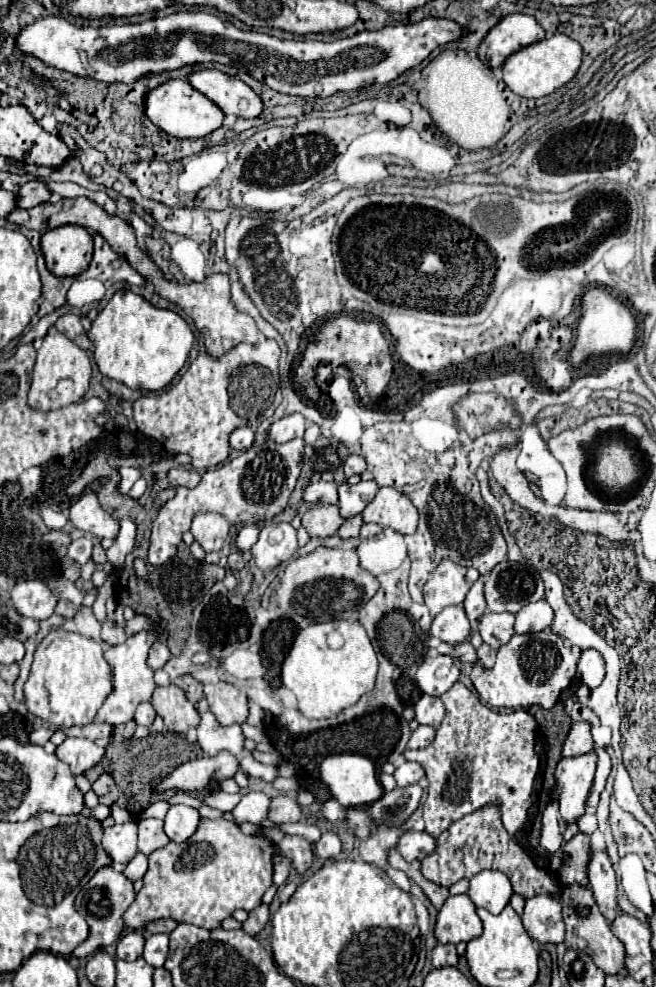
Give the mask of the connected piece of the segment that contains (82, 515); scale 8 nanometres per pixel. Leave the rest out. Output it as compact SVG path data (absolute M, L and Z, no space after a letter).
M89 491L78 499L69 509L69 519L73 527L87 531L99 539L115 539L119 535L119 521L113 519L111 513L101 507L97 493Z

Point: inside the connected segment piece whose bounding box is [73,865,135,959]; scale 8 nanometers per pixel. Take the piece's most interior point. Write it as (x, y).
(102, 902)

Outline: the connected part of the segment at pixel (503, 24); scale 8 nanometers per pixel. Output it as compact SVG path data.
M513 13L503 17L487 33L477 49L477 55L485 65L497 69L511 53L541 39L545 39L545 29L537 23L535 17L525 13Z

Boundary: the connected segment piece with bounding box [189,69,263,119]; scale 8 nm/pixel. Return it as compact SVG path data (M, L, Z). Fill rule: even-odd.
M217 69L193 71L189 75L189 83L199 93L209 97L225 115L237 115L237 117L251 119L263 111L261 99L255 95L255 91L249 85Z

